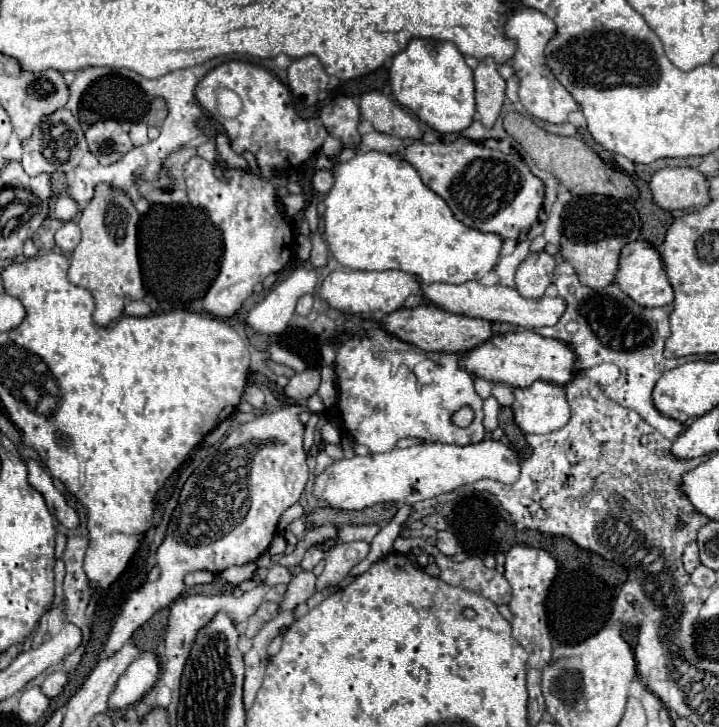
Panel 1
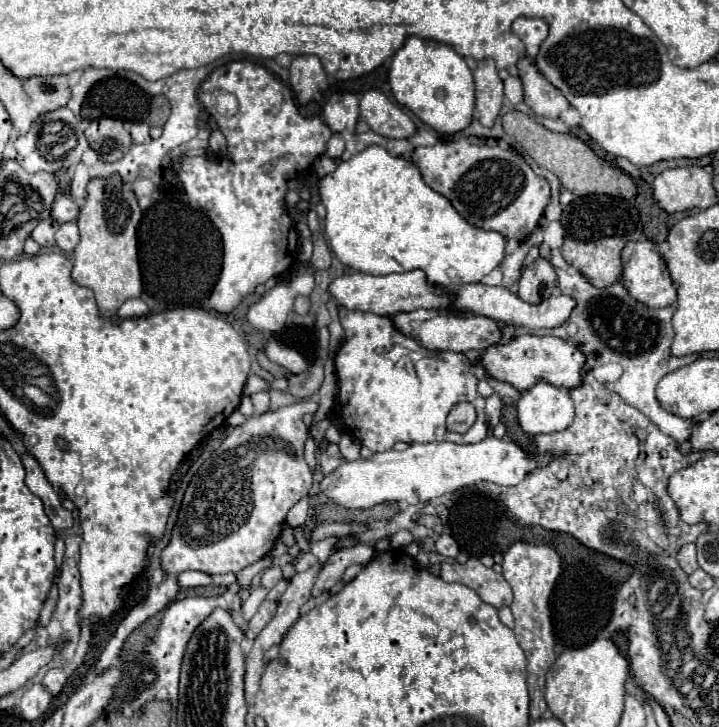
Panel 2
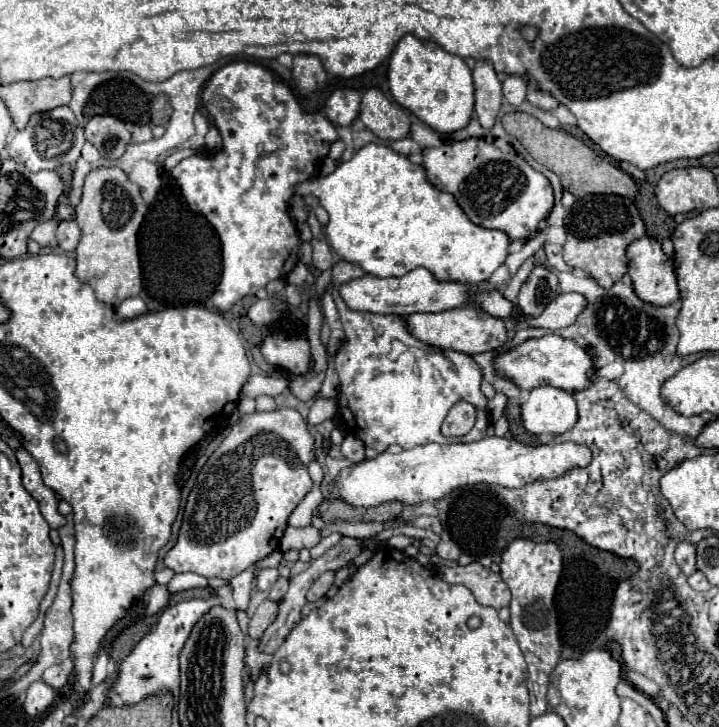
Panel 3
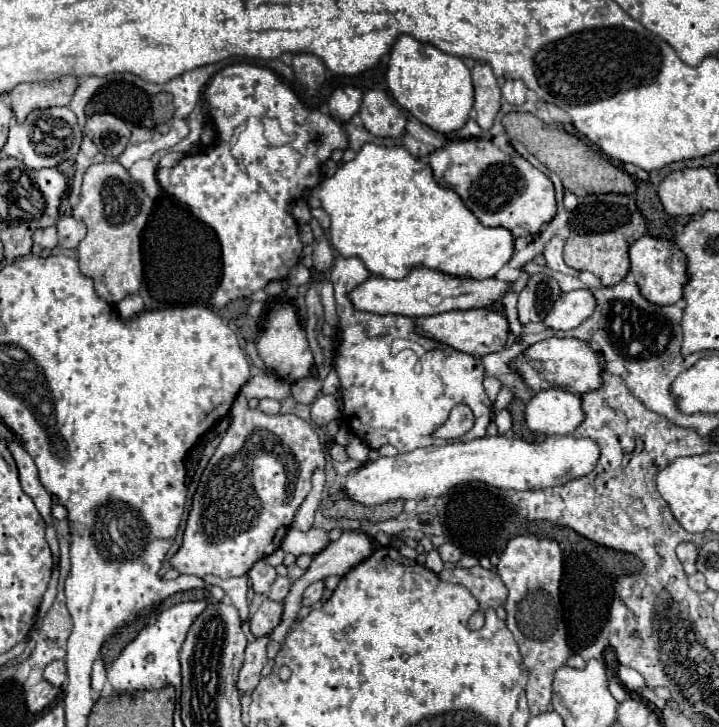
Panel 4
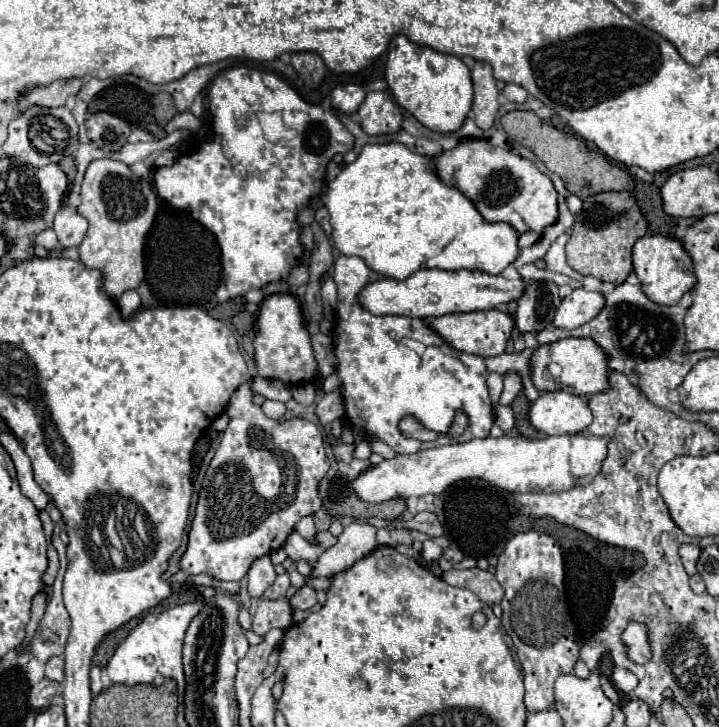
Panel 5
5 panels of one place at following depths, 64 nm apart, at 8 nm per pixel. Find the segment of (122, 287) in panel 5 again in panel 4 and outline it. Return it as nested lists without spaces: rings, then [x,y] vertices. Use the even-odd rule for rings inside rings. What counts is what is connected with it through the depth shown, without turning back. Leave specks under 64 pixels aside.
[[[118,162],[94,164],[84,174],[82,196],[72,210],[72,216],[82,220],[88,228],[84,240],[78,244],[78,262],[80,272],[92,278],[96,294],[108,304],[118,304],[124,296],[138,292],[143,284],[140,232],[148,222],[152,206],[154,200],[144,194],[142,186],[136,184]]]

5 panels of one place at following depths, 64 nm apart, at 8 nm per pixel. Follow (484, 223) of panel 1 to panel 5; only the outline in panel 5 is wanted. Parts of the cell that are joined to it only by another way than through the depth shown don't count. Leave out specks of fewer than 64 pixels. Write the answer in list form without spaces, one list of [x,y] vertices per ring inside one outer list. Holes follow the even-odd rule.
[[[468,138],[468,140],[460,140],[456,148],[444,150],[436,158],[436,174],[438,174],[438,178],[446,186],[458,188],[476,206],[476,210],[482,214],[482,218],[486,222],[490,222],[490,224],[506,222],[518,234],[524,234],[528,230],[536,232],[536,234],[542,234],[544,228],[550,226],[550,224],[554,224],[556,218],[558,218],[558,202],[556,202],[556,190],[554,190],[552,180],[546,174],[542,174],[530,160],[514,154],[512,150],[496,148],[488,140]]]

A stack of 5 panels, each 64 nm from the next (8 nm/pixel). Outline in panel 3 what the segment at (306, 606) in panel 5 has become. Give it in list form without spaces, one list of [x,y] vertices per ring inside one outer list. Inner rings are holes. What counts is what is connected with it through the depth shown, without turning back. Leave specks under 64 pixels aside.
[[[334,570],[324,572],[324,574],[322,574],[314,584],[312,584],[312,588],[310,588],[310,592],[308,592],[308,602],[316,602],[316,600],[320,600],[320,598],[328,592],[328,588],[332,586],[334,576],[336,576]]]

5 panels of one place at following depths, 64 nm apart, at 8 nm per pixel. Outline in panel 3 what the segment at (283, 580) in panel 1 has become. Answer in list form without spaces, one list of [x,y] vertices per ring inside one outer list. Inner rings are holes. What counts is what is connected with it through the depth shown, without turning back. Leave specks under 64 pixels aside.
[[[266,568],[266,570],[260,570],[260,572],[256,574],[258,588],[260,588],[260,590],[264,590],[264,592],[268,592],[268,590],[272,588],[272,584],[274,584],[278,578],[280,578],[278,568]]]

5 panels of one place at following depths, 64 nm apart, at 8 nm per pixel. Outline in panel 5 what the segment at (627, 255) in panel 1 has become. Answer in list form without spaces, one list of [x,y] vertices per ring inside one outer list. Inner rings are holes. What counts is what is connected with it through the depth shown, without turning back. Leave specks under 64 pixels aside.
[[[660,234],[642,236],[632,248],[632,262],[634,262],[634,274],[638,276],[644,294],[648,294],[648,298],[652,298],[652,302],[656,304],[664,306],[676,304],[696,282],[692,272],[692,260],[684,252],[682,244],[668,236]]]

